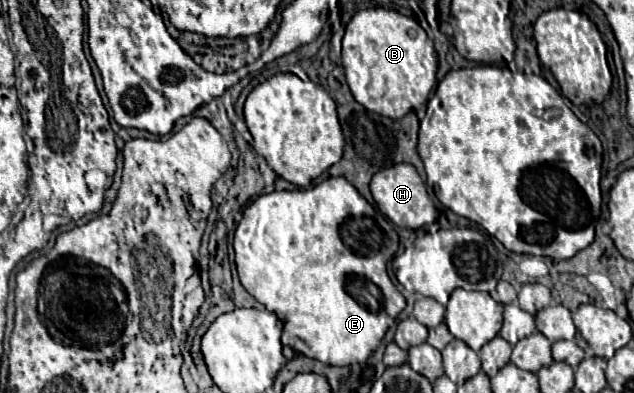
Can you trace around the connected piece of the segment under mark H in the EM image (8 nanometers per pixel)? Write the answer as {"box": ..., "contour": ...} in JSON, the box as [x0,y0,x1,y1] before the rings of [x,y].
{"box":[371,164,437,230],"contour":[[[395,164],[391,168],[379,170],[373,178],[371,178],[371,194],[373,200],[377,204],[377,208],[397,226],[401,228],[411,228],[417,230],[425,224],[433,224],[437,218],[437,208],[433,204],[433,200],[427,194],[425,182],[421,180],[421,176],[417,174],[417,170],[411,164]]]}

